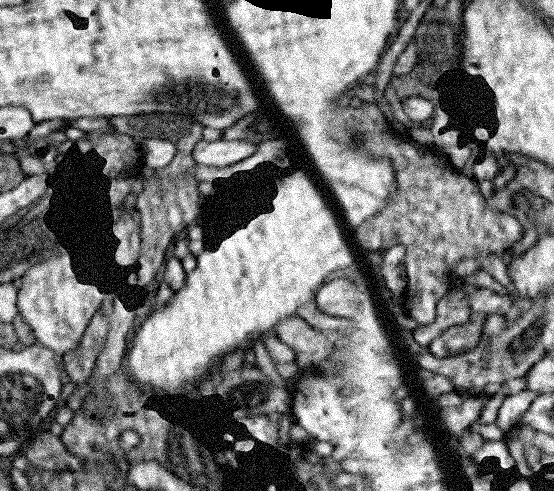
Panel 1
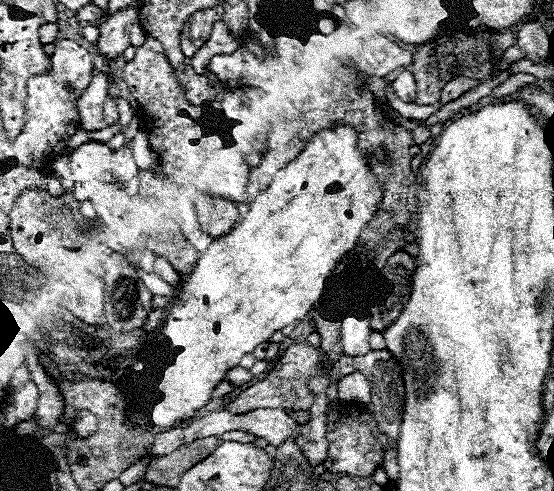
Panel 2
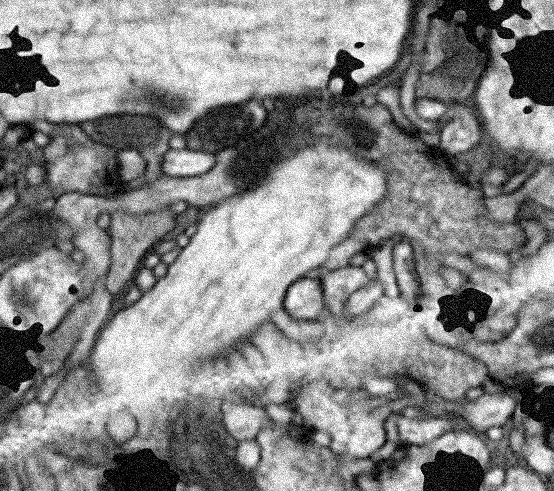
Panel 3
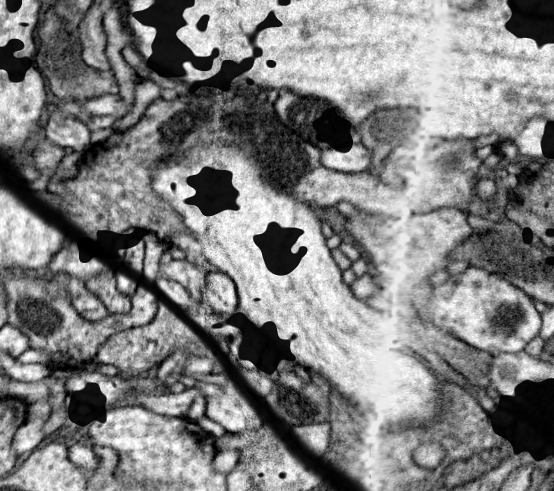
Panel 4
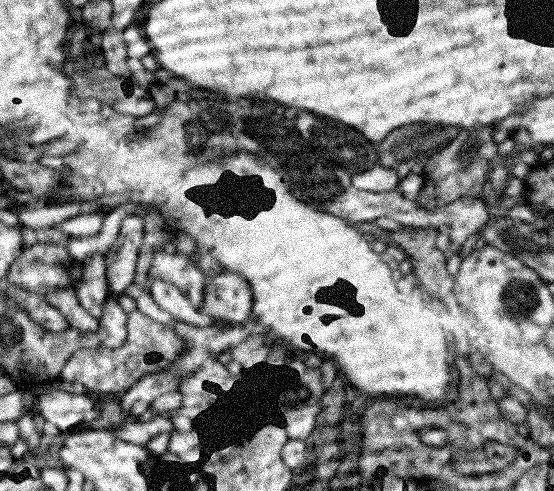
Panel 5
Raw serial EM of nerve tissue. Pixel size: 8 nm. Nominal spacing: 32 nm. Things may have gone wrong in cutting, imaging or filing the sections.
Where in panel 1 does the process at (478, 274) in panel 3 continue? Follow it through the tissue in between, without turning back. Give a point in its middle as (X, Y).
(482, 279)

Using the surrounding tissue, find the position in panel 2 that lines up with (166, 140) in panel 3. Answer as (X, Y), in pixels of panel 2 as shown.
(379, 352)

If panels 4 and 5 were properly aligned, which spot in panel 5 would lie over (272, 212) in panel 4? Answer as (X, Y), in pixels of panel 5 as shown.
(313, 227)

